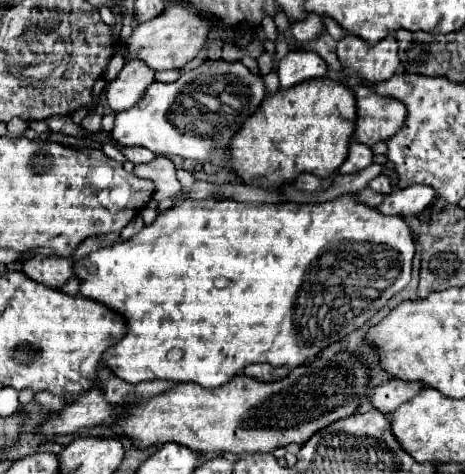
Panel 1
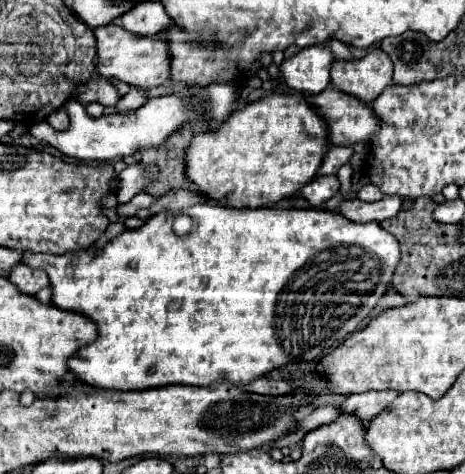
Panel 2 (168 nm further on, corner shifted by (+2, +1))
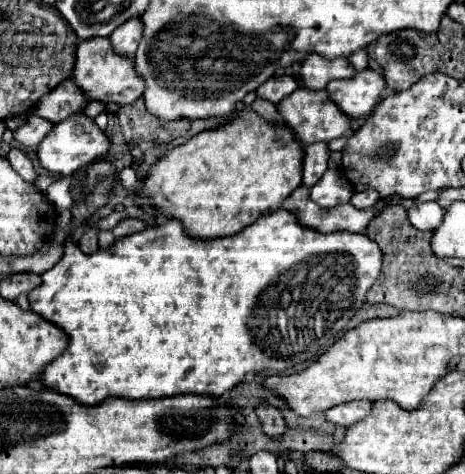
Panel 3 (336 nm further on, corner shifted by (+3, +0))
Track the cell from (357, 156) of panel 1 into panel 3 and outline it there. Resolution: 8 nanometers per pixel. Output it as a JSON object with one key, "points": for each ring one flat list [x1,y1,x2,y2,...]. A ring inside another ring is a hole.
{"points":[[317,142,317,144,309,144,305,146,305,158,303,158,303,184,307,188,311,188,327,170,327,162,329,162,329,146,325,142]]}

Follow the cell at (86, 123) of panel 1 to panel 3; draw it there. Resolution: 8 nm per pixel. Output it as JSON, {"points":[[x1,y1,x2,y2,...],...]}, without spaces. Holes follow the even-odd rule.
{"points":[[29,114,27,122,13,132,13,138,21,142,23,146,37,148,39,142,45,138,45,134,51,130,53,122,47,122,45,118,39,118,37,114]]}

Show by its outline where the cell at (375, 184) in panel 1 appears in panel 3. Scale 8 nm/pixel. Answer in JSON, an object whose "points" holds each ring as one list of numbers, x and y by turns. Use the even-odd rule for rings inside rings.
{"points":[[361,190,361,192,355,192,353,198,351,198,351,204,357,206,357,208,371,208,379,198,379,192,377,190]]}

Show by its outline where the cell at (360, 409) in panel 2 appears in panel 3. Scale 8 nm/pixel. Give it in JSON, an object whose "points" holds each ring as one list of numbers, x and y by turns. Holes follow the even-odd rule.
{"points":[[353,400,353,402,347,402,347,404,339,404,331,410,325,412,327,420,333,422,333,424,339,424,339,426,353,426,355,422,363,420,369,412,371,412,371,406,373,402,367,402,367,400]]}

